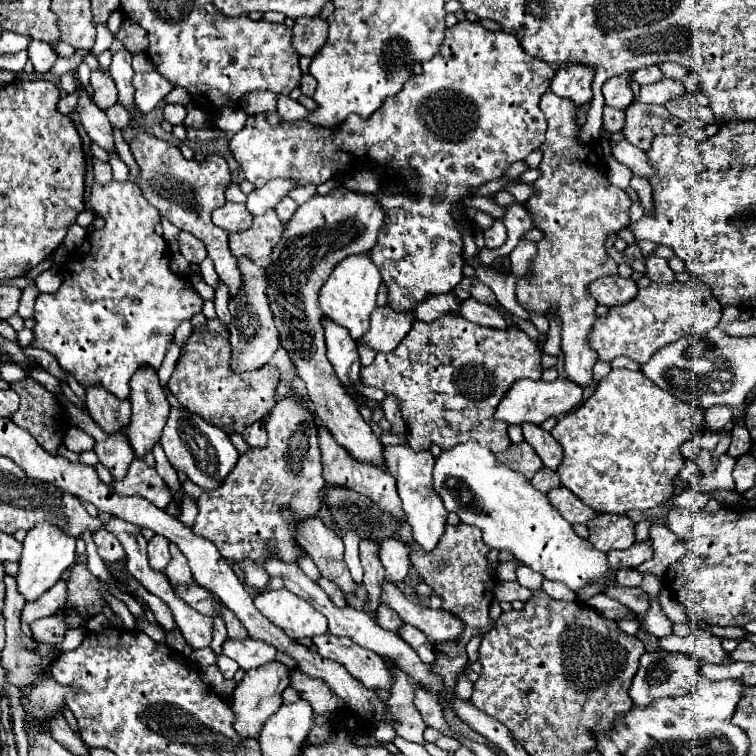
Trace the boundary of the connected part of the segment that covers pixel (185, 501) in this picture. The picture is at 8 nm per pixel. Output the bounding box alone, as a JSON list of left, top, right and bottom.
[181,493,199,527]

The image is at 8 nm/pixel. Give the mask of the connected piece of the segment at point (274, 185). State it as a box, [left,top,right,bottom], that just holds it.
[245,179,295,217]

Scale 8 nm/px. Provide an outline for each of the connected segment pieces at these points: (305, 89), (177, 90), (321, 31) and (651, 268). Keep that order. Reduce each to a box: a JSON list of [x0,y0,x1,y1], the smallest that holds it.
[[299,73,317,97],[164,87,191,105],[293,17,327,57],[647,255,675,283]]

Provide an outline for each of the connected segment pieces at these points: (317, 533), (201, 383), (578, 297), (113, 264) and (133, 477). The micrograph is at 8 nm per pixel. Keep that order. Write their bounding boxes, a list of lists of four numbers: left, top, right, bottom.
[[295,517,367,611],[169,319,279,433],[517,91,631,387],[31,179,203,399],[111,459,171,509]]

